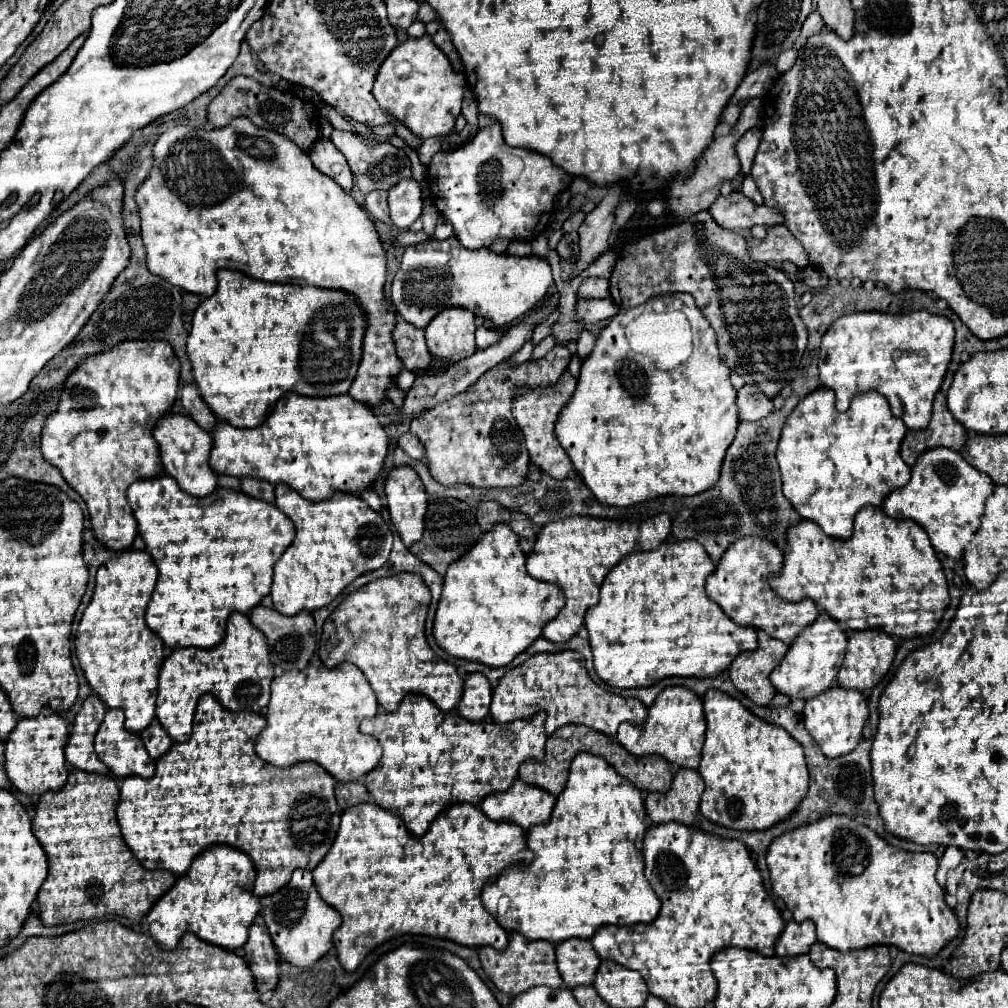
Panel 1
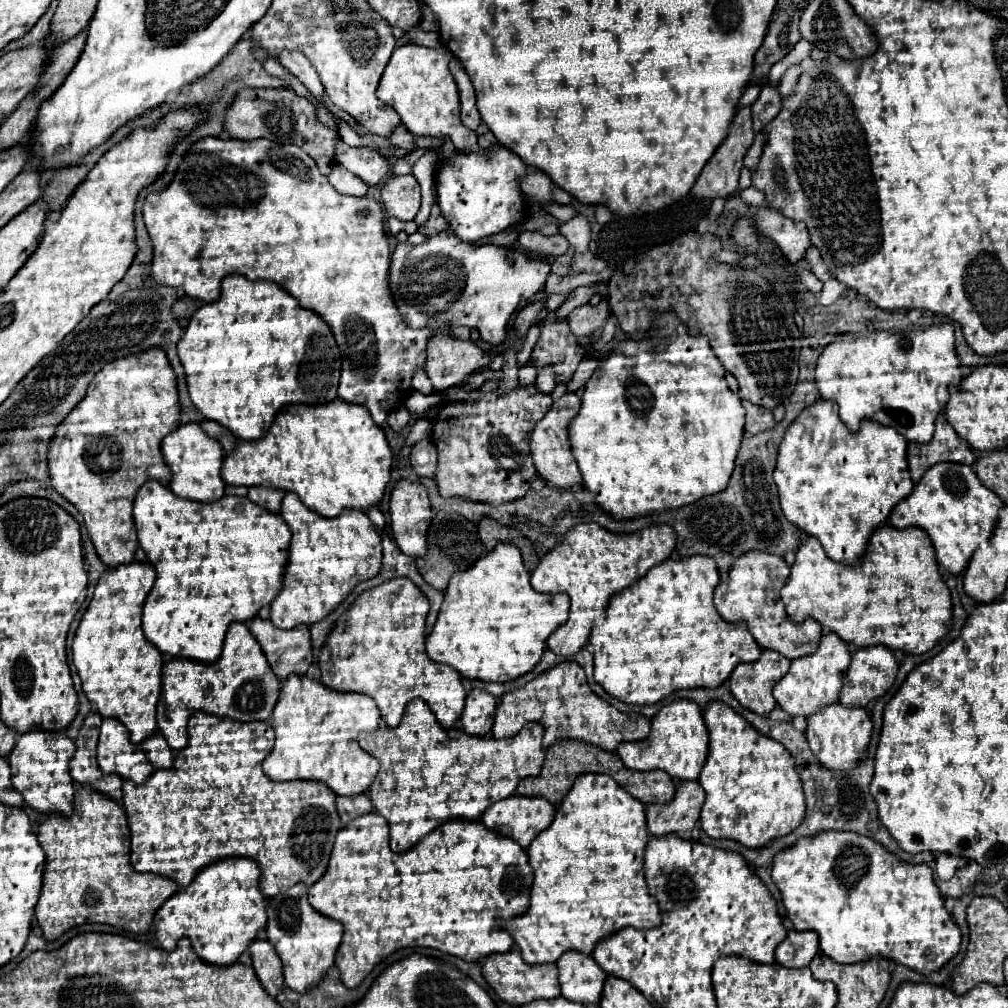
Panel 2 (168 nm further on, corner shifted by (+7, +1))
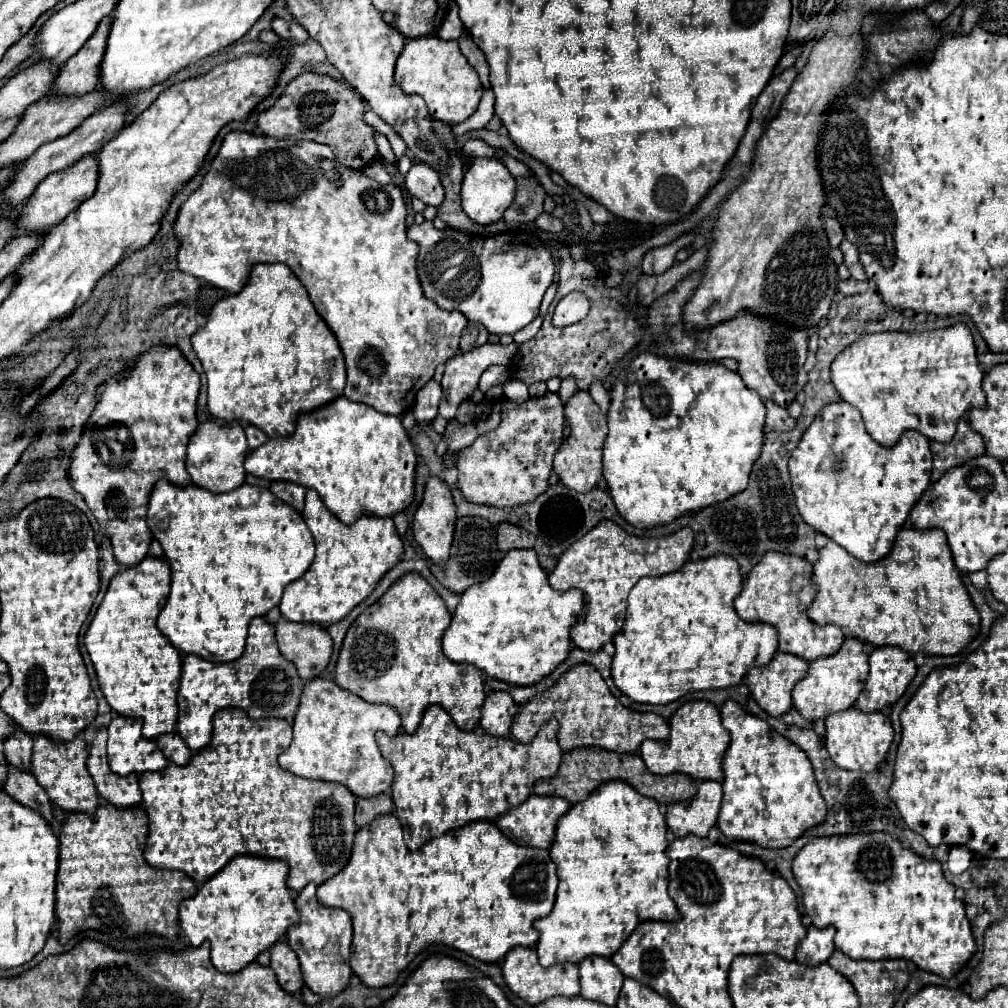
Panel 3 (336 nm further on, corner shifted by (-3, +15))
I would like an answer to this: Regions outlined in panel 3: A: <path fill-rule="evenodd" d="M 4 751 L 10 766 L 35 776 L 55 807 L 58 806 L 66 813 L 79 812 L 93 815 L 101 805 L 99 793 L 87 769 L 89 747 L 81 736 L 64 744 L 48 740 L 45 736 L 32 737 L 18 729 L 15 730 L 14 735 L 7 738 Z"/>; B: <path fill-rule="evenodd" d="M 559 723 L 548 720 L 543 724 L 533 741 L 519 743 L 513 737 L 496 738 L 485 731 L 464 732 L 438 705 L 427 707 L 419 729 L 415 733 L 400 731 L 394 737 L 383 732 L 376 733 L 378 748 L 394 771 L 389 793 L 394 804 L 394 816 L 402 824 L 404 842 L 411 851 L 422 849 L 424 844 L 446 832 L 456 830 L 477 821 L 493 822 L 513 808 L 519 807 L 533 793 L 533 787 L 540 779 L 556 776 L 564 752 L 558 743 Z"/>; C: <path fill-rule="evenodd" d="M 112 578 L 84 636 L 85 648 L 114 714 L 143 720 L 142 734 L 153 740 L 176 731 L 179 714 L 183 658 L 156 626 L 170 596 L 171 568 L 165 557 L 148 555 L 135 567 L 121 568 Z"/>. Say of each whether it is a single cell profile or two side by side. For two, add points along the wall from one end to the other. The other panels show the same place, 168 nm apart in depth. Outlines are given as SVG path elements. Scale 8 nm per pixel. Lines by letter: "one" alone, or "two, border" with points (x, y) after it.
A: two, border (33, 737), (31, 755), (31, 772)
B: one
C: one

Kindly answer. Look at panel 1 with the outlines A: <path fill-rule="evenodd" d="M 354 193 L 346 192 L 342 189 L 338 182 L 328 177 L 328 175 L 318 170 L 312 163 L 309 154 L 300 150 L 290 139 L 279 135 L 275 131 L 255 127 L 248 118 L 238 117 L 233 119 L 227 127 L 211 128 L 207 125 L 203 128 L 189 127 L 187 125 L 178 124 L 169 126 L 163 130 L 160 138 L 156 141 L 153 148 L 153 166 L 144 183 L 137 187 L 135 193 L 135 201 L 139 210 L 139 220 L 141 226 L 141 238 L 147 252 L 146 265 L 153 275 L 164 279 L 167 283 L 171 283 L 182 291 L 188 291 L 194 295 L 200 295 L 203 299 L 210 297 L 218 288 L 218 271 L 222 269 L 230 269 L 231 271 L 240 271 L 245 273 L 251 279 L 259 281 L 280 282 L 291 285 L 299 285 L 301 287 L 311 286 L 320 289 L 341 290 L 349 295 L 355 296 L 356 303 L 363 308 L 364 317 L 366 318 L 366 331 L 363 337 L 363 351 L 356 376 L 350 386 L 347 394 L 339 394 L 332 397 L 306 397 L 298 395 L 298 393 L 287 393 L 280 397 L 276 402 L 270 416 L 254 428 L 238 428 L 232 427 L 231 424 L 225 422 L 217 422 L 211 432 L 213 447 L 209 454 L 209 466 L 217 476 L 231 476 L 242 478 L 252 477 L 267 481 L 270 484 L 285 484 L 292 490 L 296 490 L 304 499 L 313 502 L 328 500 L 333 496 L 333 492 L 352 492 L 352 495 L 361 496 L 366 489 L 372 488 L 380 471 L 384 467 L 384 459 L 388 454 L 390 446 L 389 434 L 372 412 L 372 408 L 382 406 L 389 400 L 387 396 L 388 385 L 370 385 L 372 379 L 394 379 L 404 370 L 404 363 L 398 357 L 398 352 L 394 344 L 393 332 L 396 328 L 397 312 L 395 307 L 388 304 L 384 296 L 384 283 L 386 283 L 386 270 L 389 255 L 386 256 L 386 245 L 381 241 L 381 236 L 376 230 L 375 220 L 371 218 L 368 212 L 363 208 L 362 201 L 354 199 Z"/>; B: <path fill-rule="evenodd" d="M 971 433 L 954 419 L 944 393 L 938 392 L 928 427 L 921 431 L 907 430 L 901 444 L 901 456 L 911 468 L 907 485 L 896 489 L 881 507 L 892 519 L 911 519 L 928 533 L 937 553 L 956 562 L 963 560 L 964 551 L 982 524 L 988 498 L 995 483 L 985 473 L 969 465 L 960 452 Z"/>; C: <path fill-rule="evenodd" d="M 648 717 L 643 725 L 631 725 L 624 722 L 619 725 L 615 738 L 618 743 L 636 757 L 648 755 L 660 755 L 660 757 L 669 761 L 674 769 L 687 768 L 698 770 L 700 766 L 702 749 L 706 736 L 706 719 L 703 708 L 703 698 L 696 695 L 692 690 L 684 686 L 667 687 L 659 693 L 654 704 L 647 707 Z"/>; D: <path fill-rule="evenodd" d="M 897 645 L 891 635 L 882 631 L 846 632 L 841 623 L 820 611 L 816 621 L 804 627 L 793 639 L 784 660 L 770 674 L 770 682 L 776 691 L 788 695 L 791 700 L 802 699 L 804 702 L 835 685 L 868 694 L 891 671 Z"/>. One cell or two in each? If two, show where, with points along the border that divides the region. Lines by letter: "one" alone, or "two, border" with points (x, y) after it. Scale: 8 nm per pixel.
A: two, border (347, 394), (359, 402), (371, 408)
B: two, border (959, 452), (943, 446), (931, 448), (926, 450), (916, 460), (912, 468)
C: one
D: two, border (848, 632), (843, 660), (836, 672), (836, 684)

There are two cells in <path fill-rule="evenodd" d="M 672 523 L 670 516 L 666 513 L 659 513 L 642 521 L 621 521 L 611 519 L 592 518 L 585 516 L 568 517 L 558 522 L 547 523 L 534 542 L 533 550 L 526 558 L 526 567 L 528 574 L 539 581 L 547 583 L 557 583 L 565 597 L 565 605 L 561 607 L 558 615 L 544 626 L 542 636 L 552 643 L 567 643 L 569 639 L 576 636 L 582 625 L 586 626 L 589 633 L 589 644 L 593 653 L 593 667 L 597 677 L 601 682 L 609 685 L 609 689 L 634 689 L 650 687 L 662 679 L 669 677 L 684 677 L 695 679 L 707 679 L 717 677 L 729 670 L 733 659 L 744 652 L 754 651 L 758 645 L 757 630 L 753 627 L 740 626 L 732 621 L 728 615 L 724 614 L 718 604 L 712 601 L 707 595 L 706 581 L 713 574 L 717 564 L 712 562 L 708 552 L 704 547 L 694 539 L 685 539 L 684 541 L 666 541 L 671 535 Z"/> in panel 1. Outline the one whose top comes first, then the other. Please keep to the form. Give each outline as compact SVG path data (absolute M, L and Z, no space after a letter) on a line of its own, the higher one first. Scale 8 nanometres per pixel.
M659 513L642 521L621 521L611 519L592 518L585 516L568 517L558 522L547 523L534 542L533 550L526 558L528 574L539 581L557 583L565 597L565 605L561 607L558 615L544 626L542 636L552 643L567 643L569 639L576 636L580 627L585 625L585 616L600 600L602 584L608 573L616 567L621 559L636 552L653 551L671 535L672 523L670 516Z
M694 539L665 541L665 543L660 544L660 547L655 548L653 551L632 553L617 563L616 567L608 573L602 584L598 604L592 607L591 610L588 610L585 616L585 626L590 635L589 644L592 649L591 652L593 653L593 667L595 667L595 673L597 677L601 679L601 682L608 684L609 689L618 688L628 690L650 687L662 679L669 677L695 679L713 678L728 671L730 665L732 665L733 659L735 659L737 655L748 651L754 651L755 648L757 648L757 630L753 627L740 626L738 623L732 621L728 615L724 614L721 607L708 597L706 581L707 578L713 574L716 566L717 564L712 562L711 557L708 556L708 552L704 550L704 547Z

